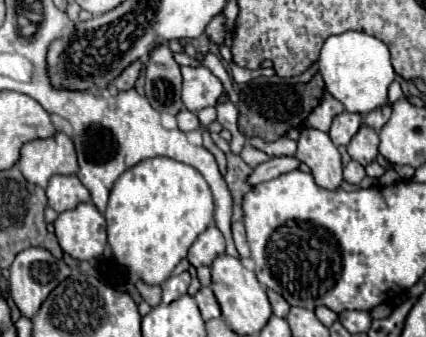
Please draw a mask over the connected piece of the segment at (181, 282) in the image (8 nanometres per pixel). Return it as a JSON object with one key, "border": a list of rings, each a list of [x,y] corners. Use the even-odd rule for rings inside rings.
{"border":[[[182,272],[180,276],[170,276],[170,278],[162,284],[162,290],[164,290],[162,302],[164,302],[164,304],[170,304],[170,302],[178,300],[180,296],[184,296],[186,290],[188,290],[188,284],[190,284],[190,274],[188,274],[188,272]]]}

